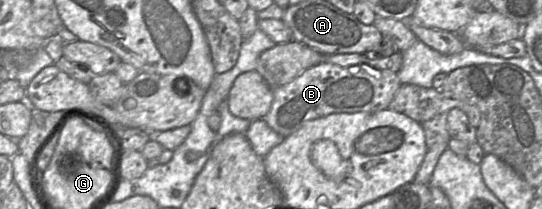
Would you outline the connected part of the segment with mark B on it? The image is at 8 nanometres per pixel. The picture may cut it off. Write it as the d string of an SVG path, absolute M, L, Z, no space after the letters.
M328 62L312 66L291 82L273 90L272 105L263 120L285 138L306 122L330 114L377 112L388 109L401 86L397 73L367 68L372 67L341 67Z

